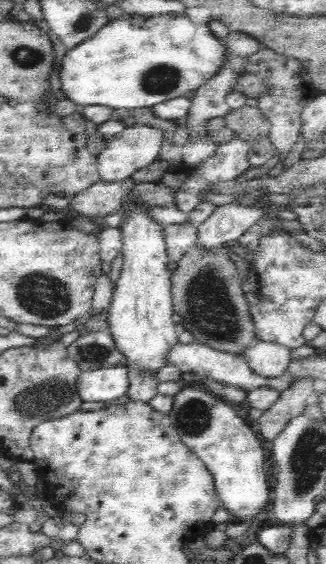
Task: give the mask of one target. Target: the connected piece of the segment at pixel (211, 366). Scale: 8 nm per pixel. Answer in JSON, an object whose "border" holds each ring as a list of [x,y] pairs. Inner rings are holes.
{"border":[[[179,341],[176,342],[176,344],[172,346],[171,351],[168,351],[166,364],[172,364],[172,366],[176,366],[176,368],[182,370],[182,372],[204,376],[214,379],[214,381],[246,389],[246,391],[264,386],[272,387],[281,393],[285,388],[291,387],[289,384],[292,378],[288,375],[288,371],[278,378],[264,378],[263,376],[256,374],[247,365],[246,359],[242,354],[237,355],[231,352],[216,350],[196,341],[192,342],[192,344],[181,344]]]}

